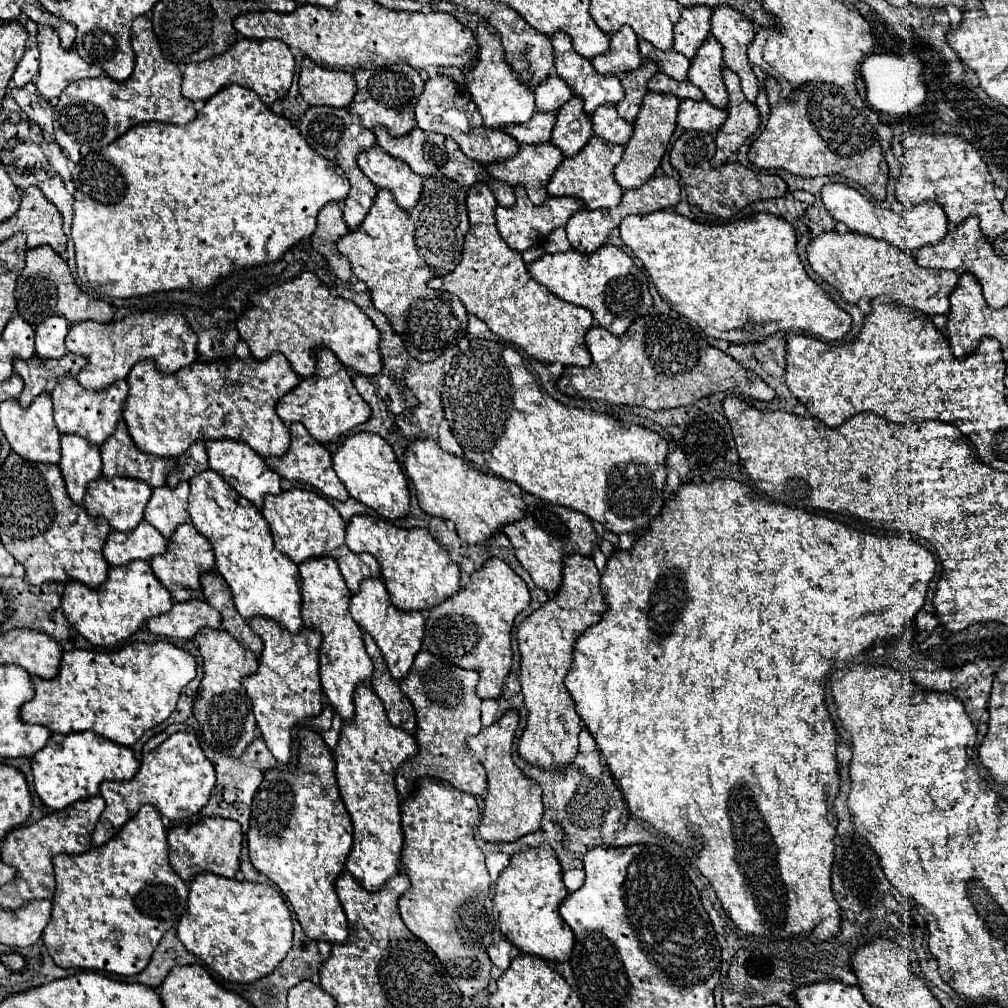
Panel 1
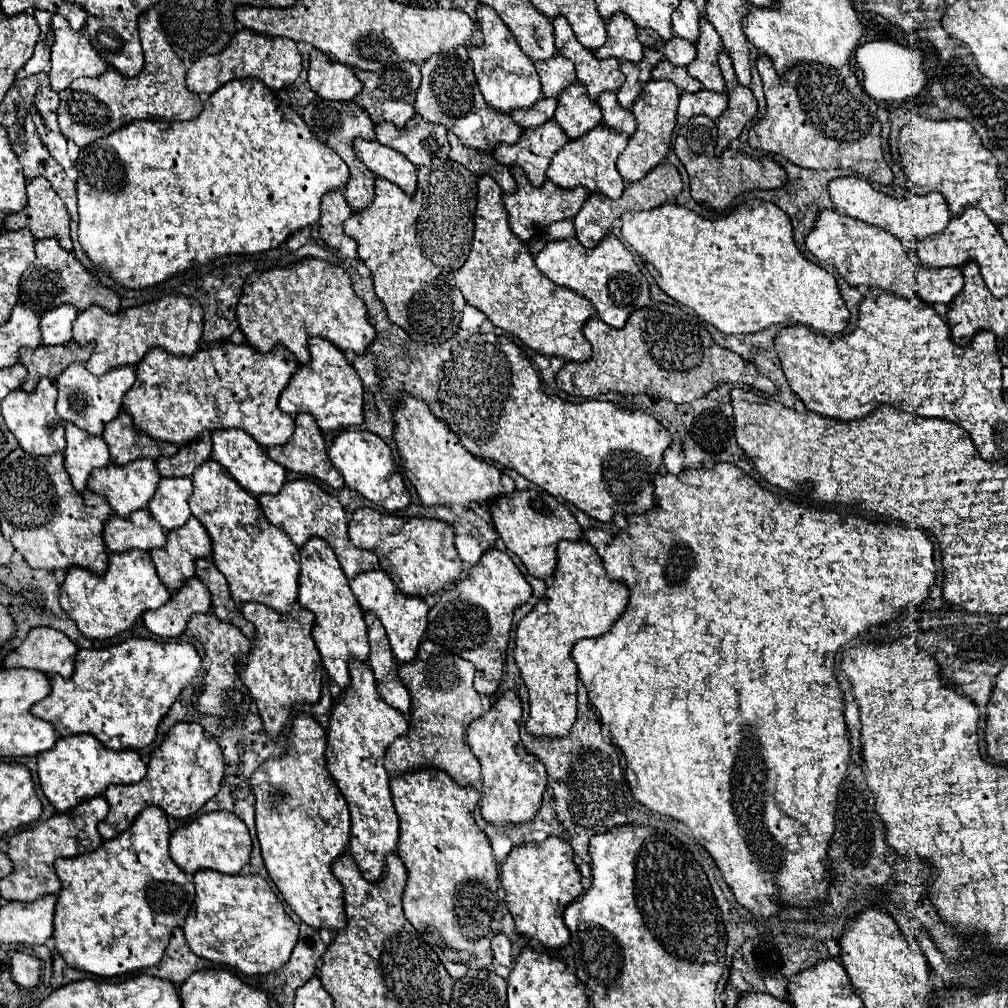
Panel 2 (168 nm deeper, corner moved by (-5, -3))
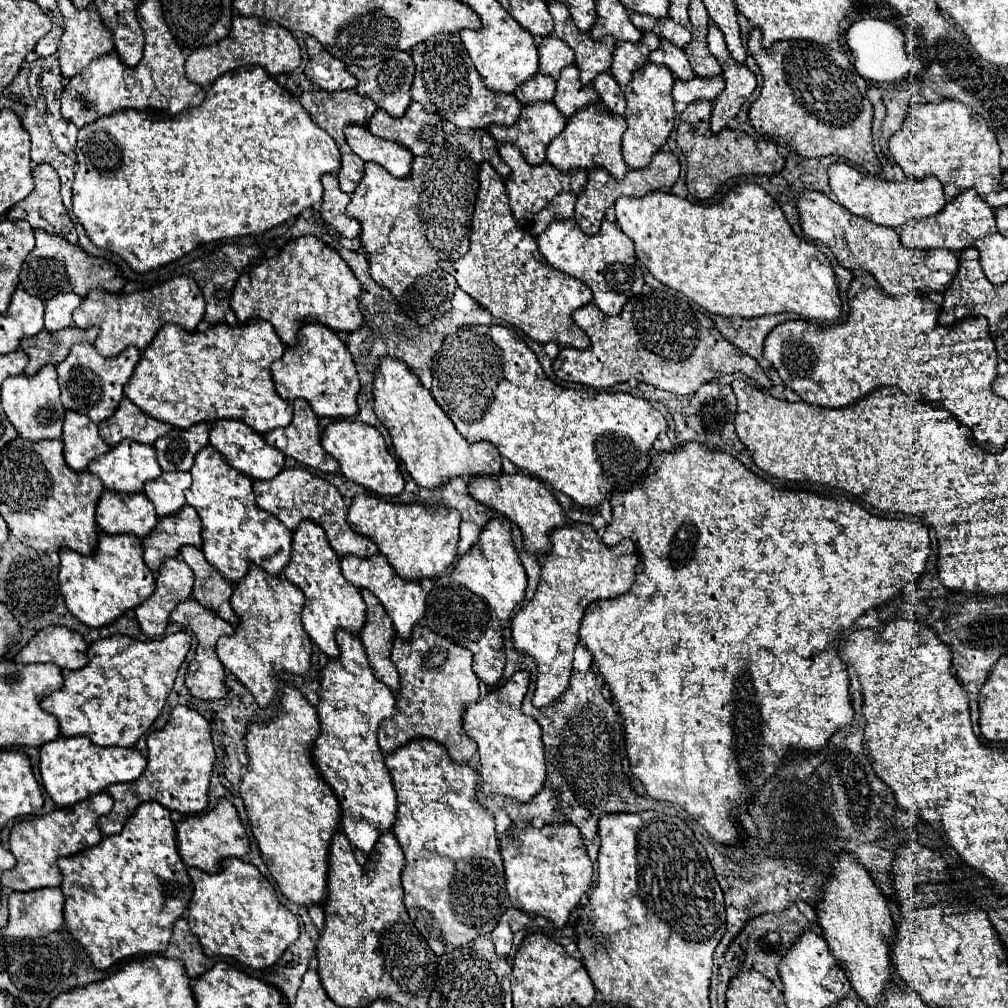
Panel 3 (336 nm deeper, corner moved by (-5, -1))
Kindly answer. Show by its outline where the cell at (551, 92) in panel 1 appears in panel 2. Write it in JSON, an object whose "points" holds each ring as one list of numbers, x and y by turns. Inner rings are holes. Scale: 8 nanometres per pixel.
{"points":[[555,55,547,61,535,61,535,65,537,65,537,73,541,77,543,95,547,95,547,97,557,97,563,91,563,87,577,81,573,63,563,55]]}

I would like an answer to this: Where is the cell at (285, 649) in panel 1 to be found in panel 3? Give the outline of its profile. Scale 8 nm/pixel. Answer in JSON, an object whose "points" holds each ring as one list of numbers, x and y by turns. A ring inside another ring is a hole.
{"points":[[251,567,247,577,233,589,231,607,241,623,233,637,219,639,217,655,221,663,253,693,259,707,267,707,277,695,281,683,279,673,305,675,311,669,311,639,301,623,305,595,285,577,271,577,261,567]]}

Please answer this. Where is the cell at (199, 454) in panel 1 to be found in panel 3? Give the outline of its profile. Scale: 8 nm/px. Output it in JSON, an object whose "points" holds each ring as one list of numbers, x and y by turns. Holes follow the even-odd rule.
{"points":[[199,423,189,429,173,429,171,435,155,441,157,461,163,471,189,471,195,455,209,445,209,423]]}

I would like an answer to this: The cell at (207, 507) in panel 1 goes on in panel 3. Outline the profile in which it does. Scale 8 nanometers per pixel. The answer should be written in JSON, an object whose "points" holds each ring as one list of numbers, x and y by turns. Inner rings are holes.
{"points":[[205,447,195,457,191,469,193,485,185,491,187,503,197,509,203,523,203,553,205,559,233,585,237,585,251,565,263,567,269,575,283,575,291,559,293,533,283,527,275,515,261,511,253,497,253,481,229,467,229,463,213,449]]}

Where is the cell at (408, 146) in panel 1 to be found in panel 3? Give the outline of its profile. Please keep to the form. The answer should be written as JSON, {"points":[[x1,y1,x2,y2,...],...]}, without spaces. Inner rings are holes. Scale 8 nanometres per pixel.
{"points":[[411,103,403,119,393,119,385,111,377,111,369,119,367,129,377,137,403,145,413,155,425,155,431,145,445,143,441,117,427,113,419,103]]}

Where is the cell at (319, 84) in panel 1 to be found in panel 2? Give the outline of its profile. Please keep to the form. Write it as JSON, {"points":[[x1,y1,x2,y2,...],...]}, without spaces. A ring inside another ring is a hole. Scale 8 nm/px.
{"points":[[319,49,311,51,311,65,307,75,311,89,323,99,351,101,363,89,363,83,353,75,351,67,331,61]]}

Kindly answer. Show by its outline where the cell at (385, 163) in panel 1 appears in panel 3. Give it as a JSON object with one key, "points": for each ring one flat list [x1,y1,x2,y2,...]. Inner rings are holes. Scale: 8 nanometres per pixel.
{"points":[[359,125,345,127,345,139,355,155,359,155,363,161,379,163,393,177,403,179,411,173,413,155,403,145,375,137,369,133,367,127,359,127]]}

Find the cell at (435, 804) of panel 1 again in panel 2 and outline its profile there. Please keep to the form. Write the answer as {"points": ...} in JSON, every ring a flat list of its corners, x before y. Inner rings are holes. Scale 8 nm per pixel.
{"points":[[425,767,419,771,407,771,391,777,393,803,399,815,399,843,397,855,403,859,409,879,403,893,403,909,407,921,421,933,421,937,439,955,443,967,451,977,463,977,467,969,491,967,491,939,501,931,501,919,505,915,503,889,499,885,499,869,487,835,475,825,473,811,481,799,481,793,473,787,457,785,445,771]]}

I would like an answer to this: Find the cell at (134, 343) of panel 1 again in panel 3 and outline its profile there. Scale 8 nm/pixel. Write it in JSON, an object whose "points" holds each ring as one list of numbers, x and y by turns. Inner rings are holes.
{"points":[[173,277,163,285,157,285,147,291,137,291,131,295,107,295,107,291,91,291,91,295,87,295,83,303,75,309,73,323,79,329,99,327,101,333,95,341,97,353,101,357,117,357,129,345,137,347,139,351,145,351,165,323,179,325,185,331,193,333,203,315,205,299,197,283,191,277]]}

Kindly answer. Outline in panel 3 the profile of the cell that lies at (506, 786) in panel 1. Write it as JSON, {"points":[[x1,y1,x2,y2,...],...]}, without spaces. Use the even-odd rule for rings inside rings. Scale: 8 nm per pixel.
{"points":[[517,671,505,685,489,691,477,703,467,705,463,715,465,733,477,743,481,757,483,795,501,795,517,803,529,803,545,783,545,759,539,725,521,713,521,701,529,687,529,673]]}

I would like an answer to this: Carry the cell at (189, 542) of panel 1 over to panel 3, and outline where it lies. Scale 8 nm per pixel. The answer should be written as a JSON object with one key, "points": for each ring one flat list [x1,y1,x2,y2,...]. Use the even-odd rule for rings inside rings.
{"points":[[193,507,159,519,155,531,143,539,145,565,159,573,161,565,169,557,179,557,183,545,201,547,201,519]]}

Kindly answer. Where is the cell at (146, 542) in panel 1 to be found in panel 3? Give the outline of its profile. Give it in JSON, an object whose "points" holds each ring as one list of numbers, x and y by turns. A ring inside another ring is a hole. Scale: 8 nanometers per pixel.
{"points":[[105,489,97,505,97,525,107,535,131,533,147,537,155,531,157,521,153,503,143,493,123,499,123,495,107,495]]}

